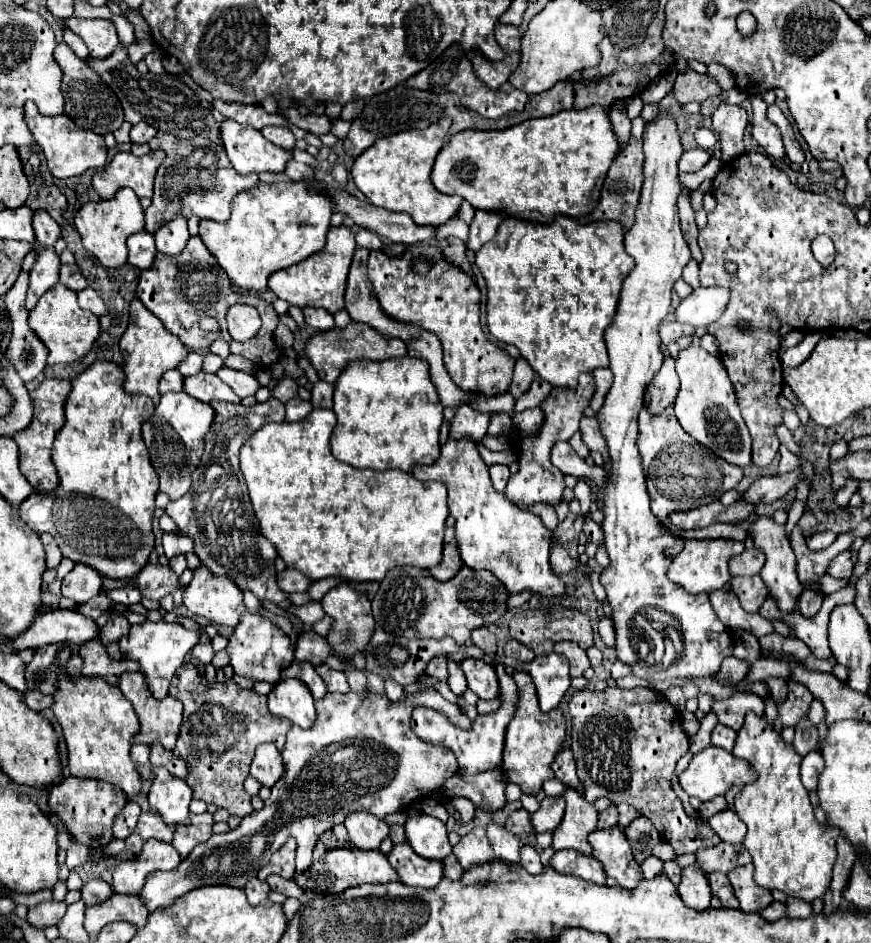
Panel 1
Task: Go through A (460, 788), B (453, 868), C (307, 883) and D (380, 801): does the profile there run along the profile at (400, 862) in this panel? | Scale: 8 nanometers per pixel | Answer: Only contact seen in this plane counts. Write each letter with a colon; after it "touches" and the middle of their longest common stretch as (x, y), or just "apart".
A: apart
B: touches (443, 868)
C: touches (393, 868)
D: apart

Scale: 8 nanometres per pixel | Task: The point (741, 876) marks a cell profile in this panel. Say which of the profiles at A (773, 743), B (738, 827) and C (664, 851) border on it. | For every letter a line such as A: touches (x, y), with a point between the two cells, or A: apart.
A: touches (755, 880)
B: apart
C: apart

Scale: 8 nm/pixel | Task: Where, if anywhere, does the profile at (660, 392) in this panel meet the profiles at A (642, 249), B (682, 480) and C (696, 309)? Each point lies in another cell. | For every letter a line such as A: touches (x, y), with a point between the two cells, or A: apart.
A: touches (654, 375)
B: touches (655, 414)
C: apart

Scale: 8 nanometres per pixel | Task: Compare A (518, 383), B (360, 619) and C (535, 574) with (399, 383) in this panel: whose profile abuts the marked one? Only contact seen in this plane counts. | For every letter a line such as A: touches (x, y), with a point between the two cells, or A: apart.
A: apart
B: apart
C: touches (425, 464)

